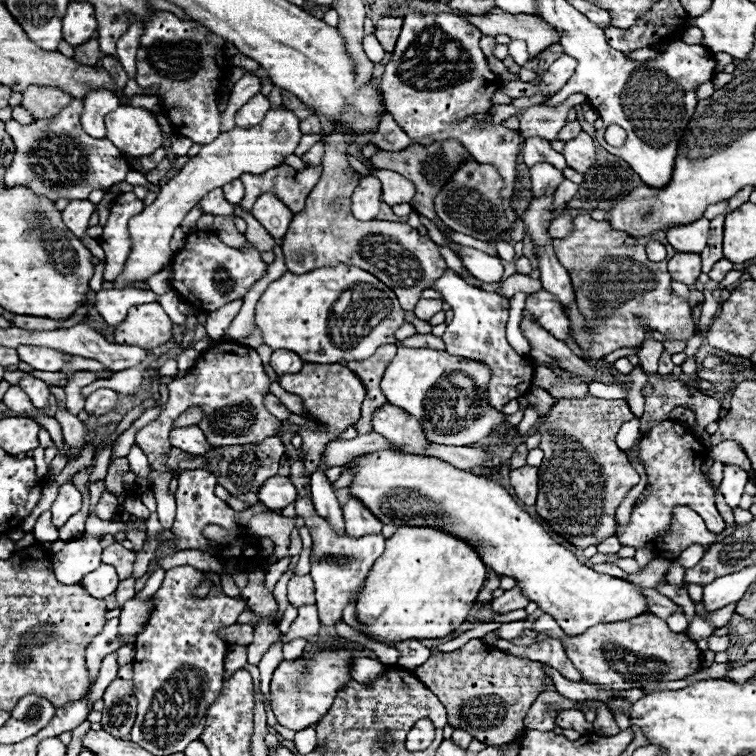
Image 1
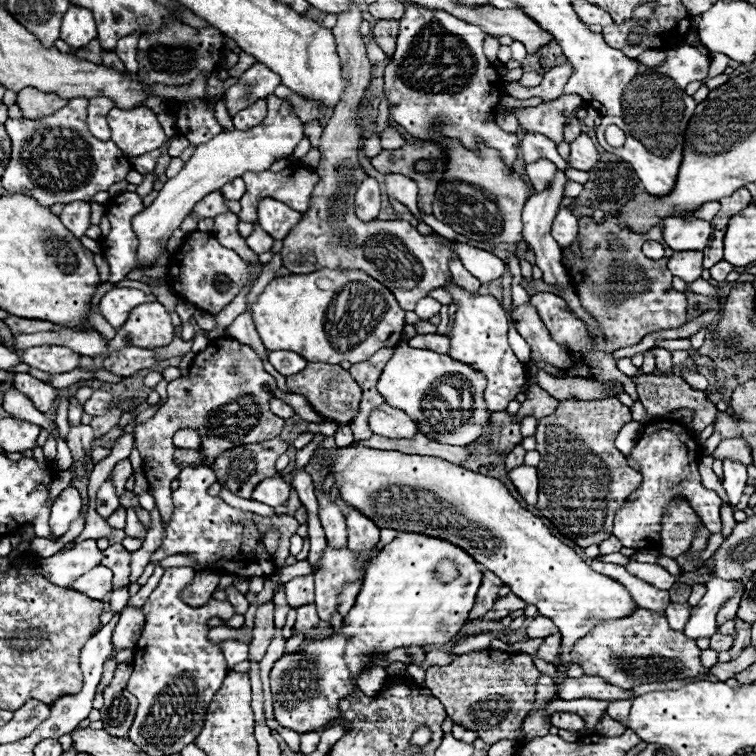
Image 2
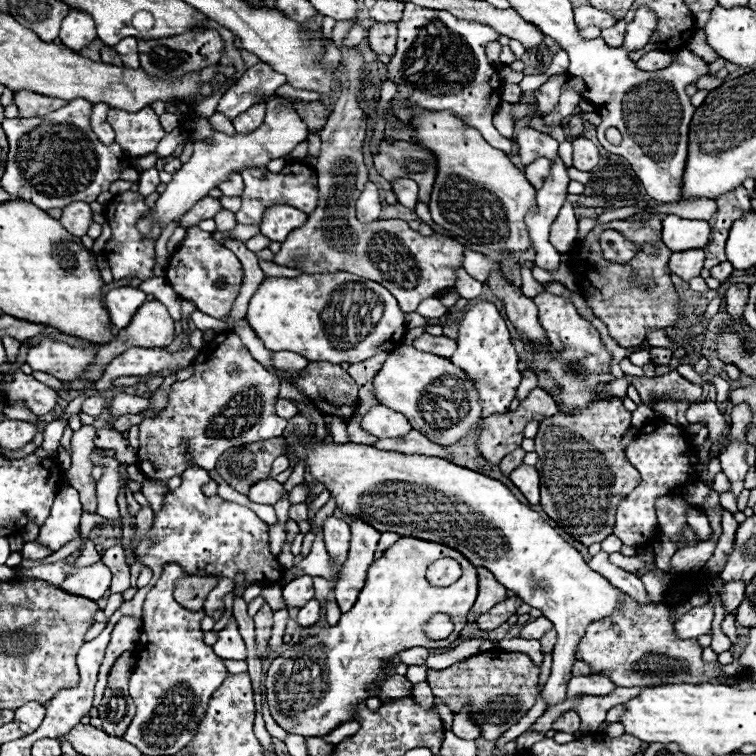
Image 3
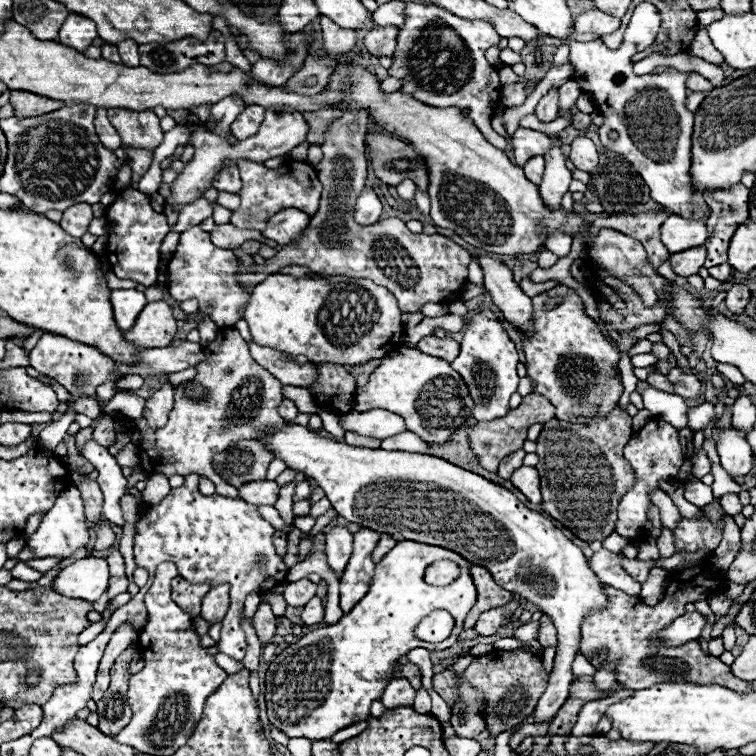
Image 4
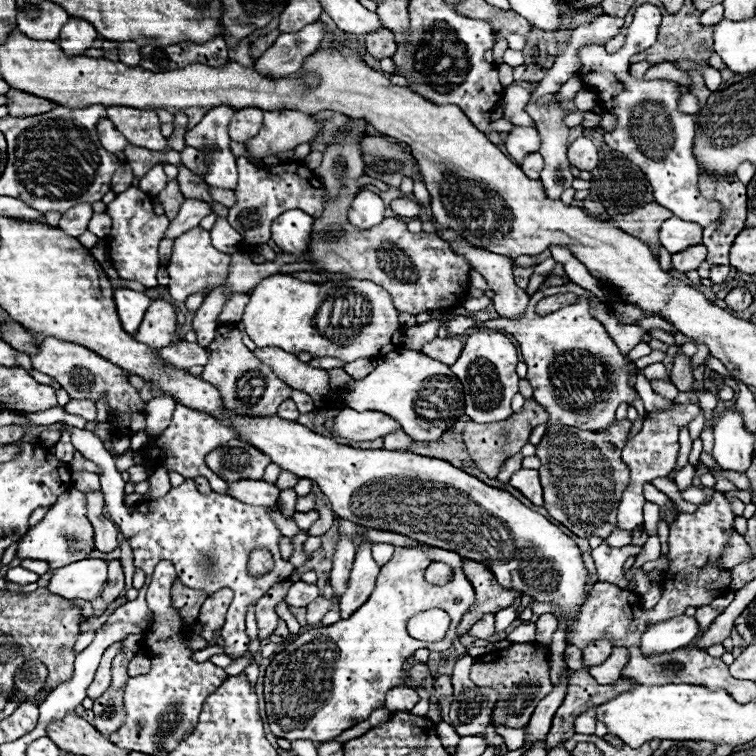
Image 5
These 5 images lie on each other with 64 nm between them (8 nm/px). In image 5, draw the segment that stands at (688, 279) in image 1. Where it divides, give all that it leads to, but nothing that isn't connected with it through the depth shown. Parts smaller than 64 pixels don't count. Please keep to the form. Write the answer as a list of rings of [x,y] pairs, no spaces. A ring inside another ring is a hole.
[[[692,246],[692,250],[682,250],[680,254],[672,254],[672,266],[678,272],[698,270],[698,266],[706,260],[706,246]]]

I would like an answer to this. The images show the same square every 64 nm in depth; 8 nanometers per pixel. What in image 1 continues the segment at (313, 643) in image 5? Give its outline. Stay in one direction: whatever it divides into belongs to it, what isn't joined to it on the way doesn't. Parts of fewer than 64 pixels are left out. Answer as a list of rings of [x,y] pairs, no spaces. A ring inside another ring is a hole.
[[[398,526],[394,536],[386,540],[384,554],[376,560],[376,566],[372,566],[368,582],[364,582],[364,590],[356,602],[358,620],[370,626],[370,634],[378,642],[444,638],[468,618],[486,572],[486,564],[480,560],[476,548],[466,540],[432,526]],[[338,646],[338,650],[324,648],[312,652],[308,660],[302,658],[296,662],[284,660],[276,668],[270,684],[270,702],[278,724],[290,730],[302,730],[304,726],[314,726],[328,712],[328,706],[332,706],[336,690],[340,690],[340,686],[344,686],[344,682],[350,678],[350,668],[348,668],[352,662],[350,658],[352,654],[348,650],[342,650],[342,646]]]

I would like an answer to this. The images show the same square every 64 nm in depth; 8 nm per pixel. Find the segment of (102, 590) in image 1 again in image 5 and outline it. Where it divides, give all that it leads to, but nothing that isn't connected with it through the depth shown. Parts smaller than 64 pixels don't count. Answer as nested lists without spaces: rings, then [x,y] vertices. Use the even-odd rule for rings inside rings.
[[[86,558],[62,566],[54,572],[48,590],[52,594],[60,594],[64,598],[88,600],[92,602],[102,594],[106,586],[106,560]]]

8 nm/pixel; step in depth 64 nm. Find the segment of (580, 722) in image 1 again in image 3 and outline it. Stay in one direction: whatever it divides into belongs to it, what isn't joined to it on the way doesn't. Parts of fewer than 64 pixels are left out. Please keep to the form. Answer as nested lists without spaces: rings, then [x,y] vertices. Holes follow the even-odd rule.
[[[564,712],[562,716],[556,718],[556,722],[552,724],[554,730],[558,732],[568,732],[568,734],[574,734],[578,728],[580,728],[580,718],[576,718],[574,712]]]

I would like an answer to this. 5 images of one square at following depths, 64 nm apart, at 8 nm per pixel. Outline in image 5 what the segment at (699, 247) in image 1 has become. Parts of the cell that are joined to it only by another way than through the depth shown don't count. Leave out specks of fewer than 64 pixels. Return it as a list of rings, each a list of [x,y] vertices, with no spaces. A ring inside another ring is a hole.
[[[672,216],[660,228],[660,242],[670,254],[676,254],[690,246],[702,244],[702,228],[696,222],[684,222]]]

